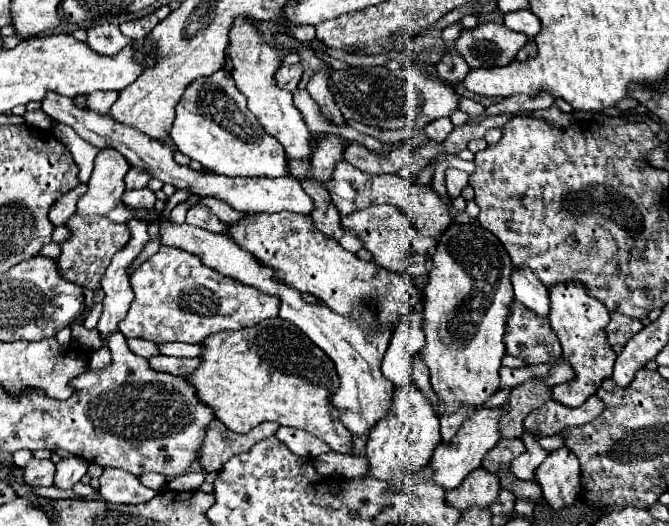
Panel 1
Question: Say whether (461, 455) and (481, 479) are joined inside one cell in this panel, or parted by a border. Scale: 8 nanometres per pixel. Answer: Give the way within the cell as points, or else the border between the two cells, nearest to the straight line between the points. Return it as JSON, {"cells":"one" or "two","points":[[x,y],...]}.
{"cells":"two","points":[[447,492],[453,490],[455,487],[461,486],[462,480],[466,478],[468,474],[473,473],[474,470],[477,470],[479,467],[481,467]]}

